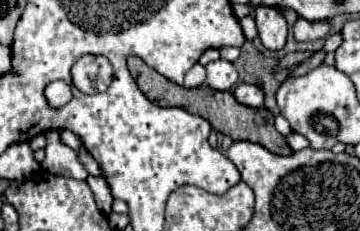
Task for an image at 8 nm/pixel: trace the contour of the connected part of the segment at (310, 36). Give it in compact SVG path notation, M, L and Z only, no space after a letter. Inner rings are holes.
M297 18L293 32L295 32L295 40L303 42L303 40L321 40L329 34L331 30L331 22L323 20L323 22L307 22L307 18Z

